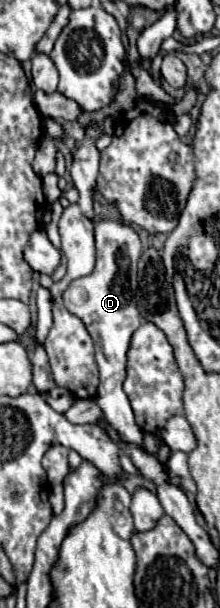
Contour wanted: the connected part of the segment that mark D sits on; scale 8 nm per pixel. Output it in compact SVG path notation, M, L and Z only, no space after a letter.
M100 219L94 225L94 239L96 239L96 267L90 275L76 279L64 291L64 305L66 309L80 317L94 341L96 361L100 367L100 385L96 401L104 411L104 421L118 433L120 441L142 447L144 449L144 433L134 421L134 413L126 393L122 391L122 381L126 377L126 349L130 347L130 337L134 329L142 323L138 305L134 301L138 281L136 281L136 267L138 257L142 255L142 243L138 233L114 219Z

